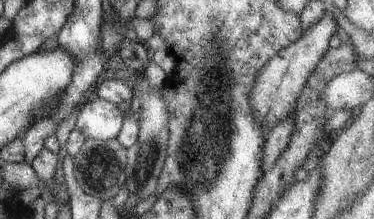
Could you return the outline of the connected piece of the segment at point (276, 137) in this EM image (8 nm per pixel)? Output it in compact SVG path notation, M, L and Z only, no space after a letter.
M295 111L267 131L265 142L261 149L261 167L264 171L270 169L280 157L280 154L286 149L294 124Z

